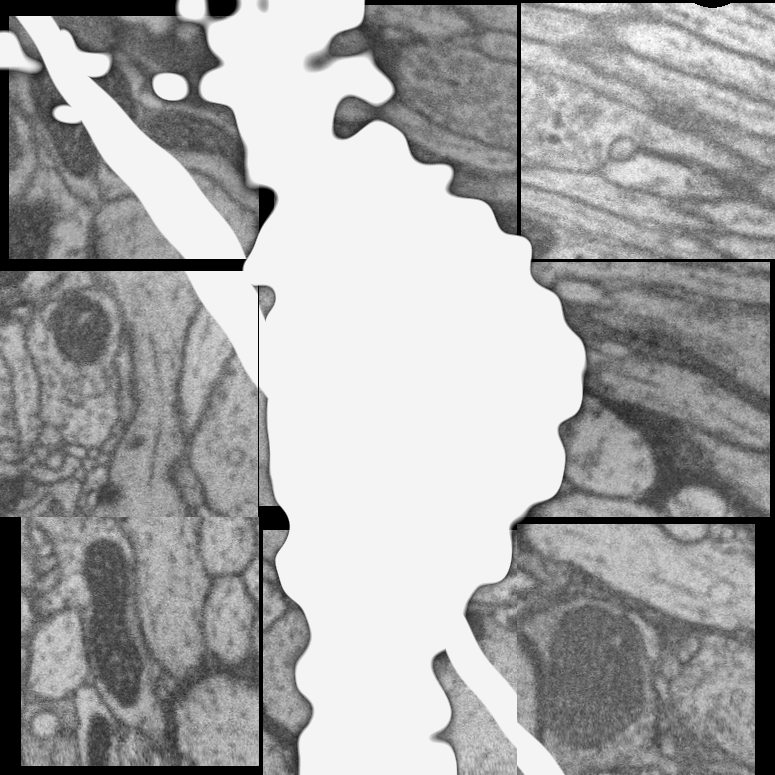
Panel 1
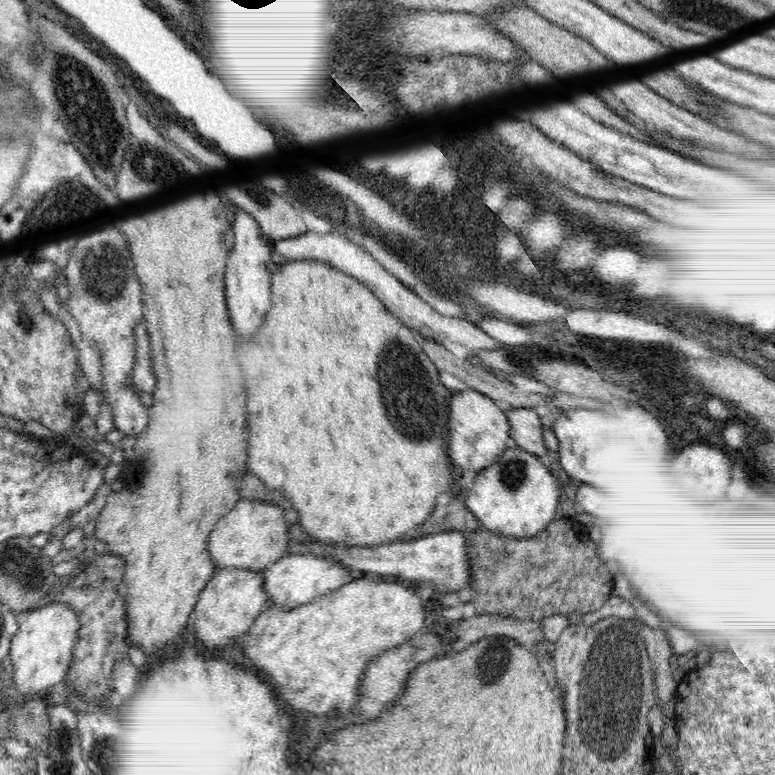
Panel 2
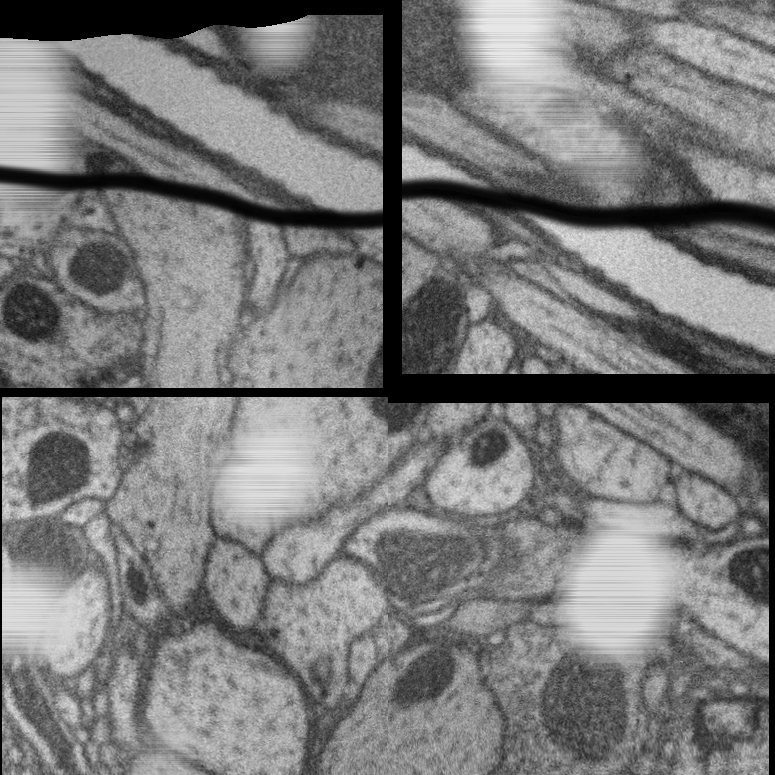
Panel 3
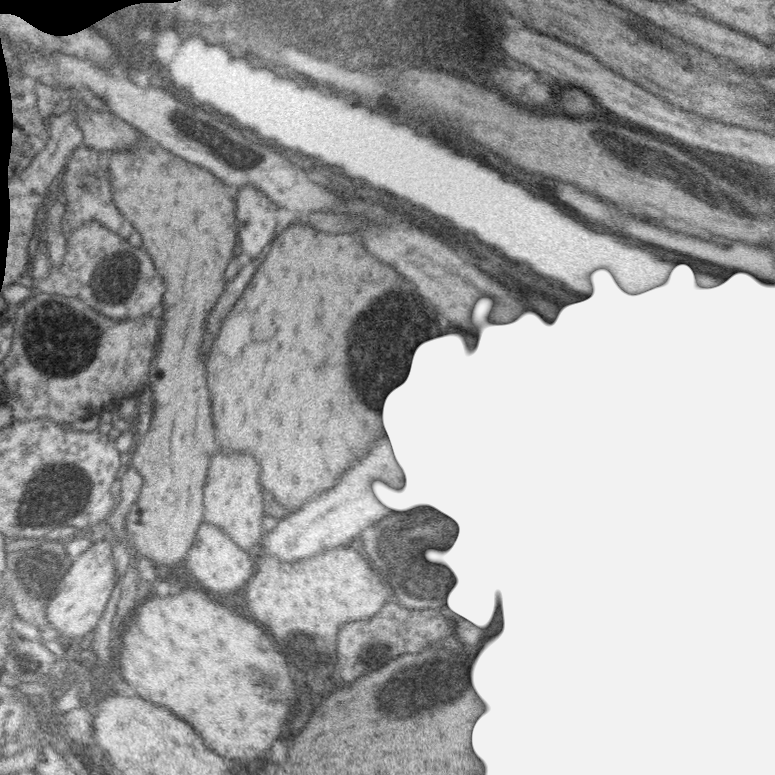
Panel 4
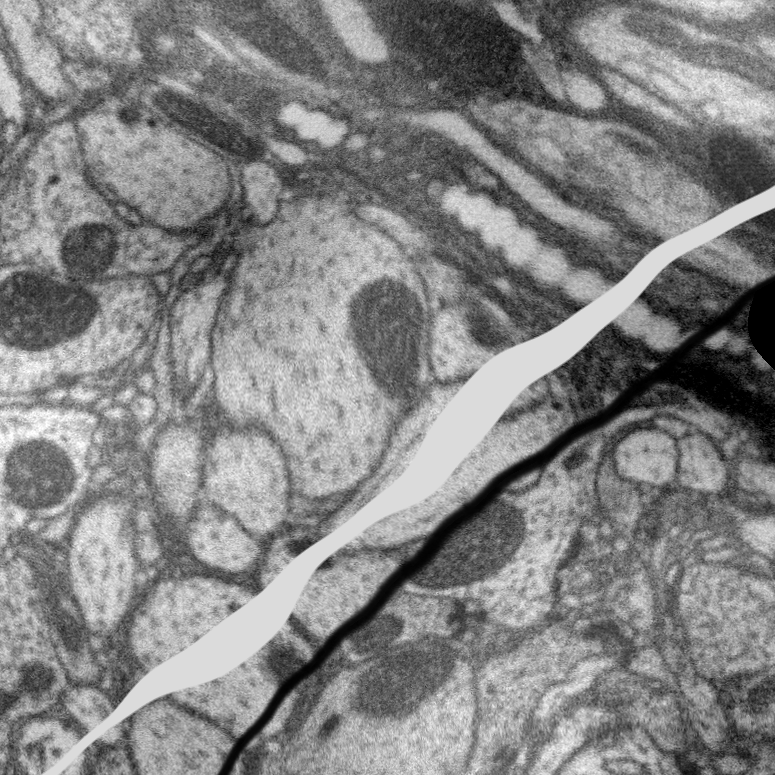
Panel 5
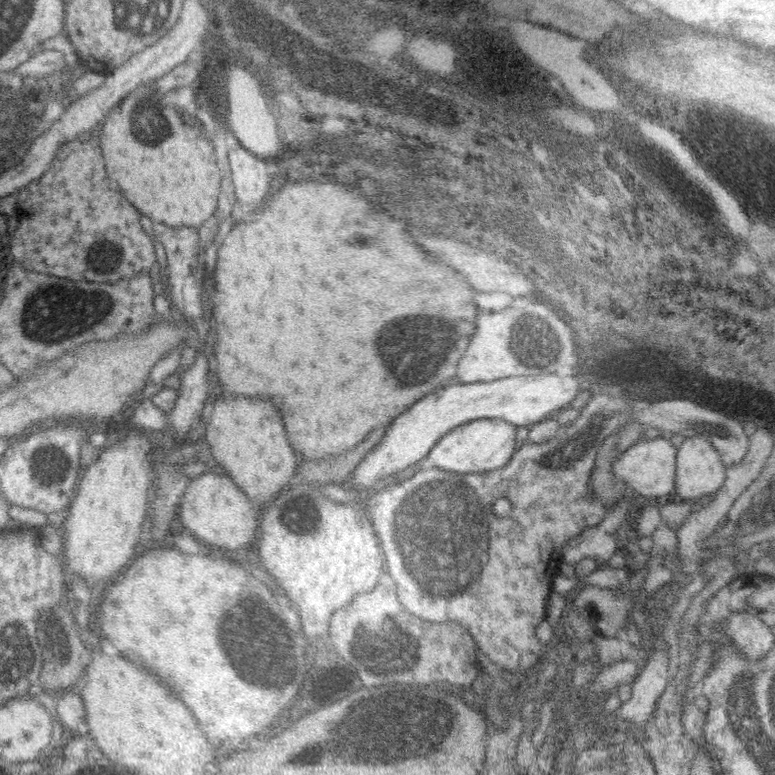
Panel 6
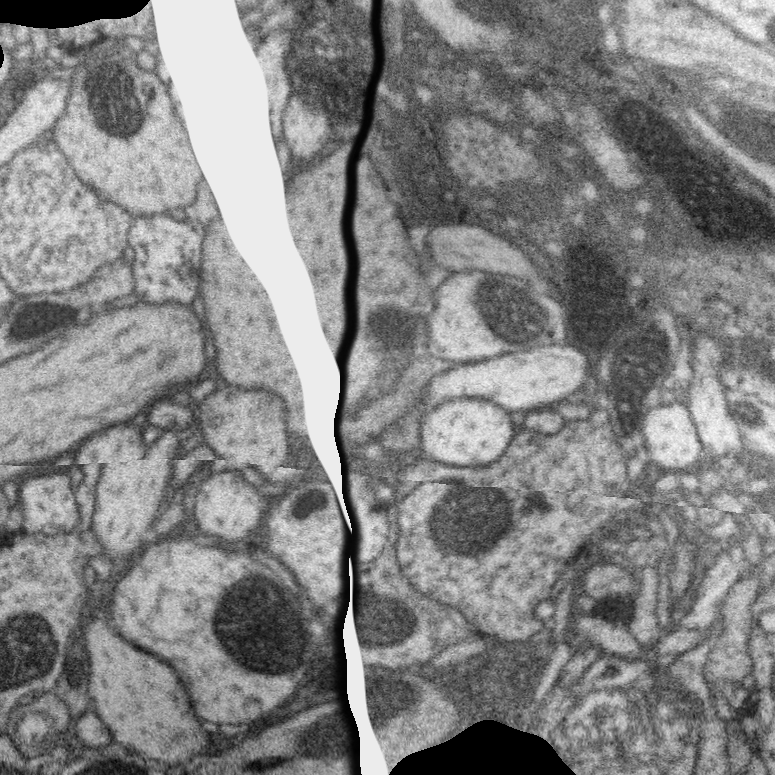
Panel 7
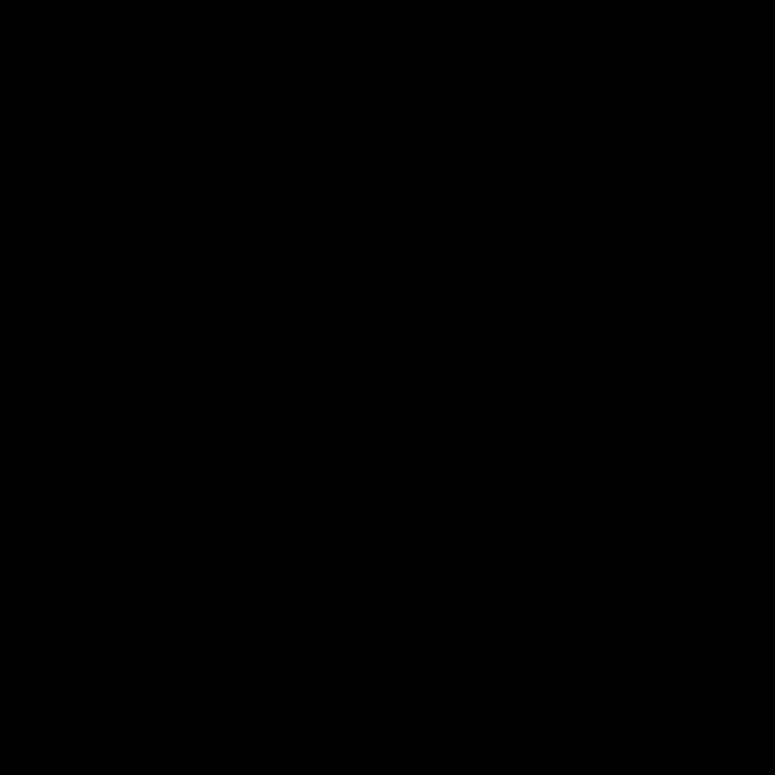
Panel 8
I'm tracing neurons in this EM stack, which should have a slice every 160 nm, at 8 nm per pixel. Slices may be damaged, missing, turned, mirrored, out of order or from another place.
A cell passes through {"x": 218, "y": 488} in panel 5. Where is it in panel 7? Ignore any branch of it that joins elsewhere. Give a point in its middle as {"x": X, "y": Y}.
{"x": 247, "y": 427}

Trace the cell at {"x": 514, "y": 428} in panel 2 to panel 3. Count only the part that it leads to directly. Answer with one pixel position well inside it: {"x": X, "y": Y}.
{"x": 522, "y": 411}

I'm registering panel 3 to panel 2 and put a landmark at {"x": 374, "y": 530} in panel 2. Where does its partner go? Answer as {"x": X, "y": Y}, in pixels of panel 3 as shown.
{"x": 333, "y": 519}

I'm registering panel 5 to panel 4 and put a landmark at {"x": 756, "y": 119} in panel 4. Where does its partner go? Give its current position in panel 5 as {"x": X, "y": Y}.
{"x": 755, "y": 116}

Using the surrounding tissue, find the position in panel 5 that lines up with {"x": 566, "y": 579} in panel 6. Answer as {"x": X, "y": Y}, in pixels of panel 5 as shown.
{"x": 585, "y": 564}

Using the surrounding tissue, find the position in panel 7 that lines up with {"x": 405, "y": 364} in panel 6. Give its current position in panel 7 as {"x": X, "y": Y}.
{"x": 383, "y": 352}

